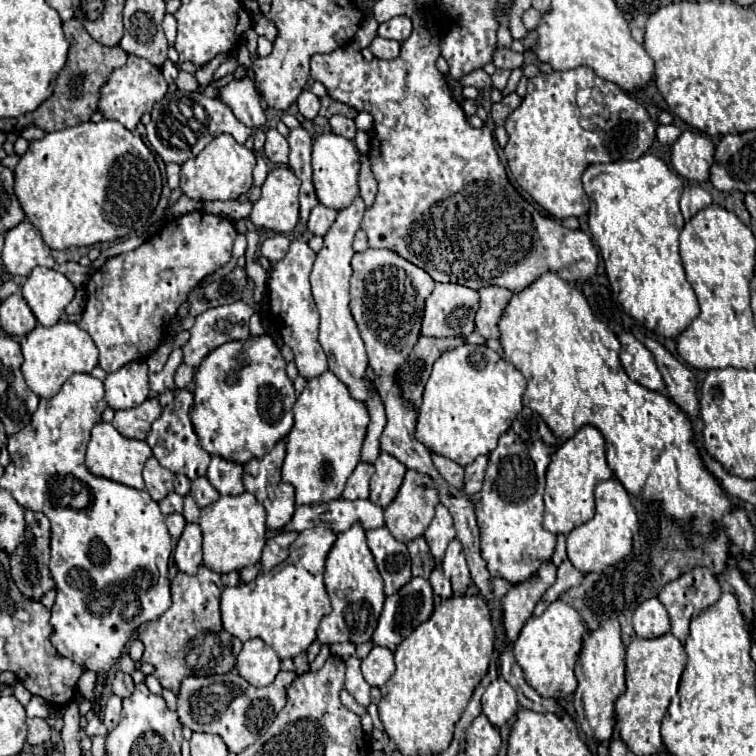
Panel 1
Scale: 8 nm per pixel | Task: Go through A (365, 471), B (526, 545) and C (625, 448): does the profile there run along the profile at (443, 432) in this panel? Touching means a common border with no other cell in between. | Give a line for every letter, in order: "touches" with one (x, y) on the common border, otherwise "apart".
A: apart
B: touches (498, 439)
C: touches (520, 374)

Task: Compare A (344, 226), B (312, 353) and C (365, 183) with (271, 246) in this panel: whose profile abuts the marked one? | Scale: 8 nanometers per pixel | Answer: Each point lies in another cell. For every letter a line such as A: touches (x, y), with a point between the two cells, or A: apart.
A: apart
B: touches (285, 254)
C: apart

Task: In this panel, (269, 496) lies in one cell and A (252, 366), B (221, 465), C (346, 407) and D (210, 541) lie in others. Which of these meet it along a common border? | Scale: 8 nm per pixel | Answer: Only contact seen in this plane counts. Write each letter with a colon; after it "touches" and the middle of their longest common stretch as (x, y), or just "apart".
A: touches (265, 454)
B: touches (241, 477)
C: touches (281, 473)
D: touches (262, 506)

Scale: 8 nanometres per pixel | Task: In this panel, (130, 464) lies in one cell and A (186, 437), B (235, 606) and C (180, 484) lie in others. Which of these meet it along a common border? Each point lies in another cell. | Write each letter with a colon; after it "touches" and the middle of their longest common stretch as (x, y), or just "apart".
A: touches (149, 447)
B: apart
C: apart

